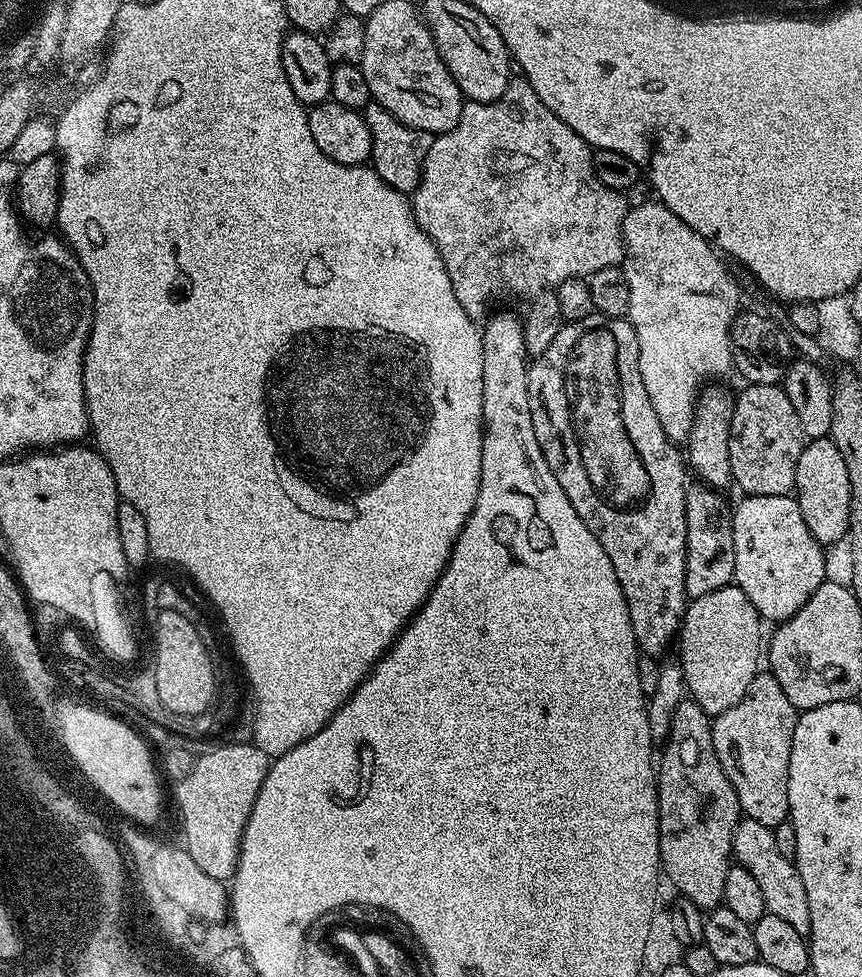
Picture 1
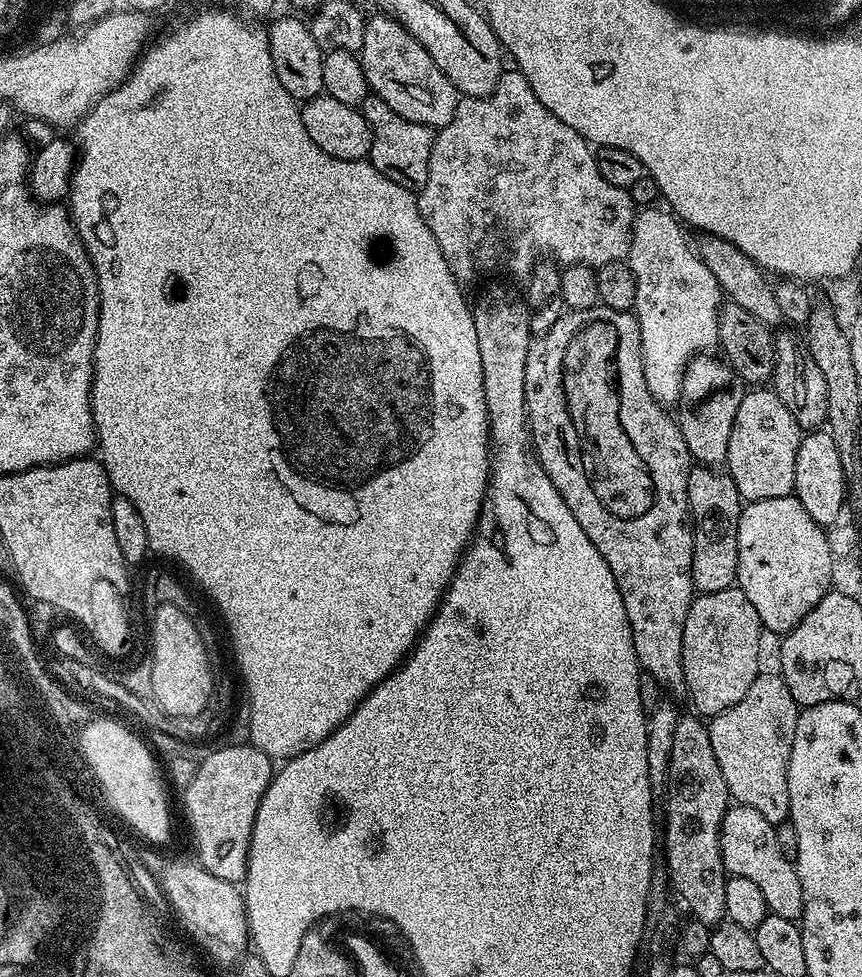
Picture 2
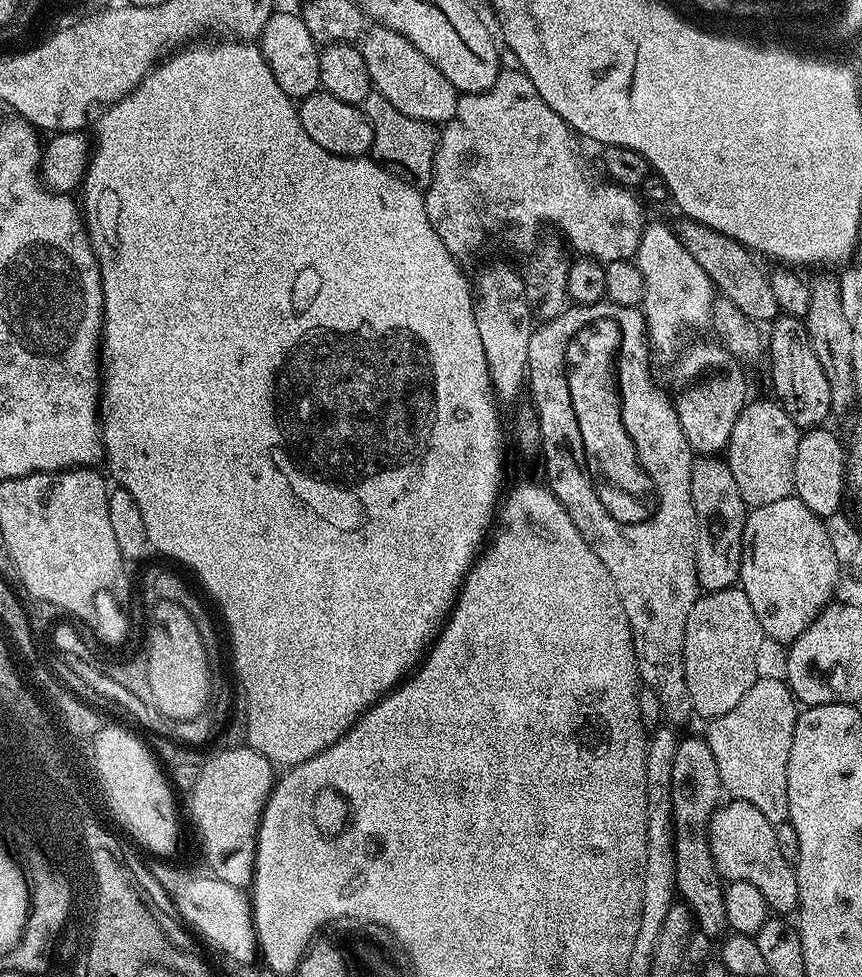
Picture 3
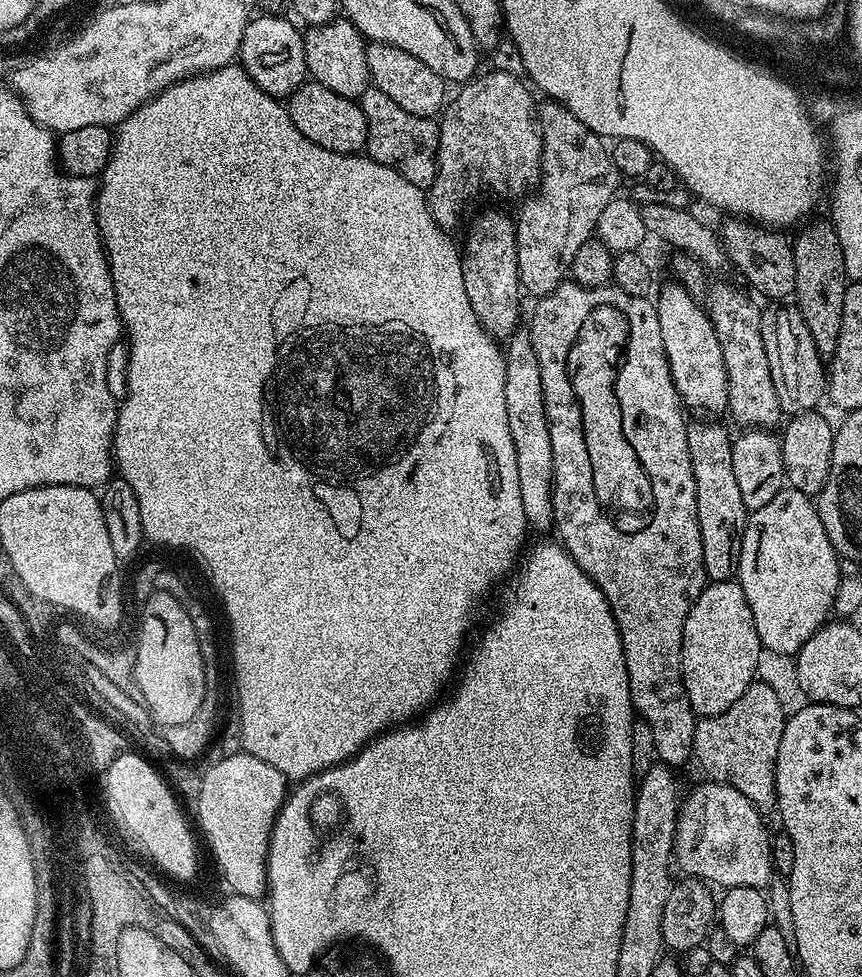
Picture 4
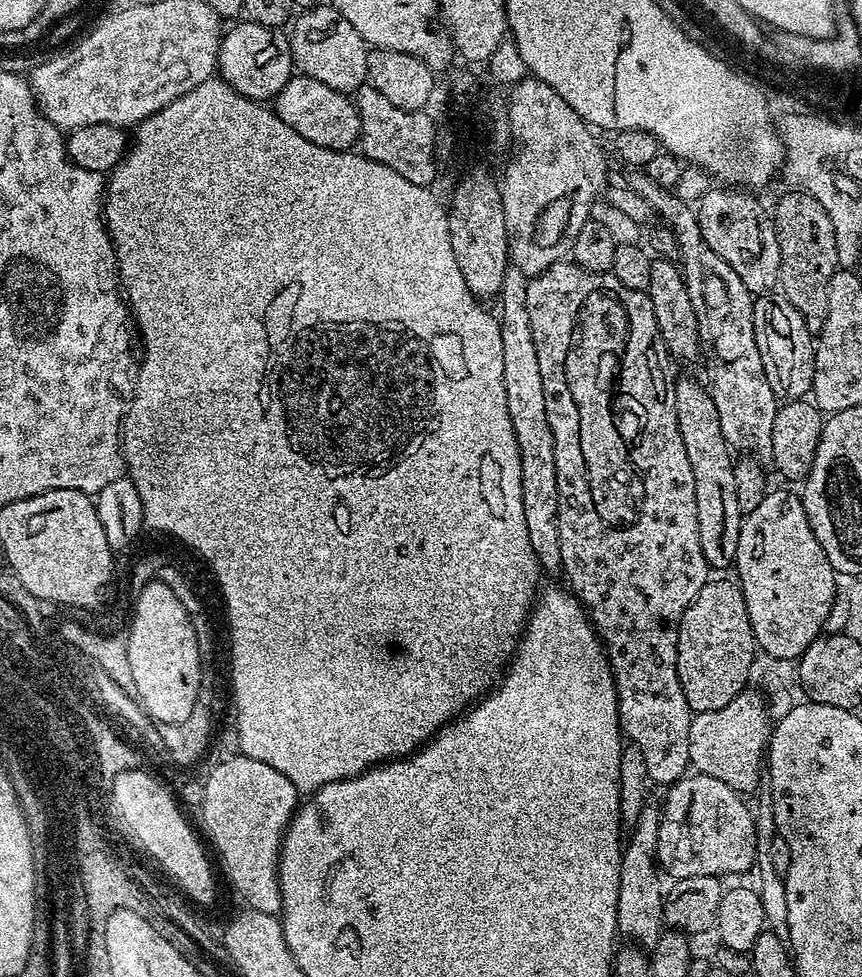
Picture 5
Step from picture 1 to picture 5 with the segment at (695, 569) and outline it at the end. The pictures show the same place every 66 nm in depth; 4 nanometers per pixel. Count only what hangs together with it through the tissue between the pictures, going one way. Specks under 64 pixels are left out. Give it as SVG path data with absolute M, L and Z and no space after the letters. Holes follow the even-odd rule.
M690 377L676 380L675 406L678 410L678 428L682 430L682 442L686 442L686 458L690 458L690 470L694 473L694 498L698 502L698 534L702 542L702 554L709 569L731 569L736 562L742 513L739 508L736 464L733 449L729 448L722 434L722 422L718 422L718 410L712 401L712 393Z

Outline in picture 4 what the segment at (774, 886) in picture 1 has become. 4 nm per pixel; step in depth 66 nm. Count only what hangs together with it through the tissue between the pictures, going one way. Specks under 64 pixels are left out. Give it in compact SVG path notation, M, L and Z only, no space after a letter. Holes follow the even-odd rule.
M703 782L688 797L683 797L679 805L676 822L676 839L674 860L684 871L683 875L707 882L709 885L721 884L721 889L751 888L767 889L774 880L774 869L772 867L772 842L770 831L764 825L765 817L738 790L734 790L725 784L715 782Z

